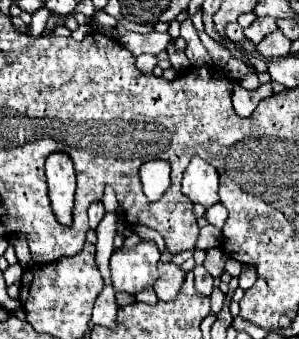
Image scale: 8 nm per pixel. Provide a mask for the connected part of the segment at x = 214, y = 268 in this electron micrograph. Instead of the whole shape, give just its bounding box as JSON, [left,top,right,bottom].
[204,248,226,278]

